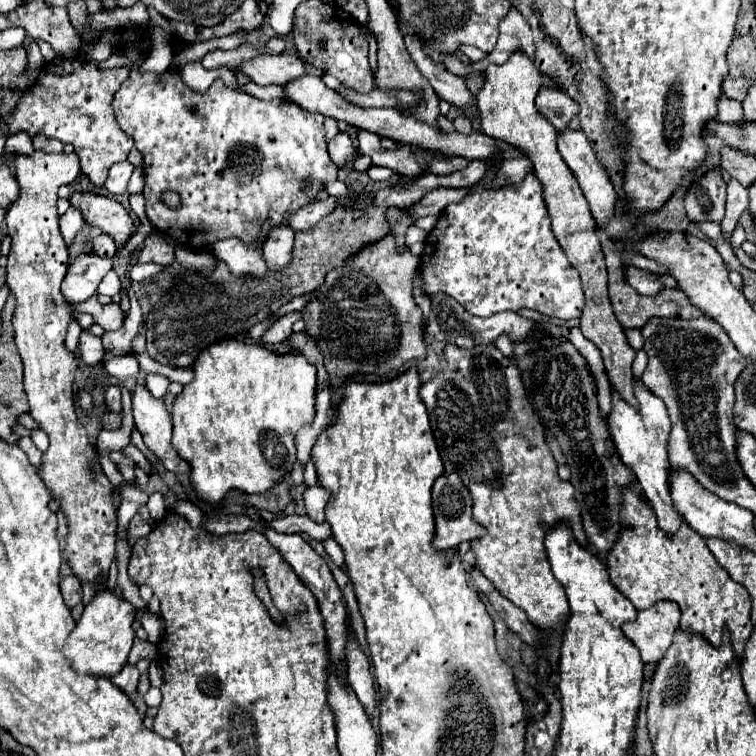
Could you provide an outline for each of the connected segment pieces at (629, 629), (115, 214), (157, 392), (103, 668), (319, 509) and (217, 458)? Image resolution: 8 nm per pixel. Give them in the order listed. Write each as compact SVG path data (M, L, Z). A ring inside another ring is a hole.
M659 601L659 605L639 611L635 621L623 625L623 633L639 649L643 663L657 663L665 655L679 627L679 617L679 605Z
M73 193L69 203L71 207L81 211L87 225L99 227L103 233L111 235L117 247L125 245L125 241L131 235L133 219L129 217L129 213L123 209L119 201L95 193Z
M147 375L147 389L153 393L153 397L163 397L167 387L169 387L169 379L161 377L161 375Z
M111 589L99 591L95 599L85 607L83 617L67 639L65 657L69 659L71 667L79 673L107 679L119 673L119 669L123 669L123 665L127 663L127 655L135 639L135 633L131 629L131 623L135 621L133 611L135 607L125 599L117 599Z
M319 485L315 487L309 487L305 493L303 493L303 501L305 501L305 511L307 515L315 521L315 523L323 523L325 521L325 505L329 501L329 493L327 489L321 489Z
M235 337L217 341L195 357L193 381L173 401L173 447L191 465L191 481L207 503L219 503L229 489L265 493L295 463L293 437L315 415L315 367L299 353L273 353L263 345L249 345Z

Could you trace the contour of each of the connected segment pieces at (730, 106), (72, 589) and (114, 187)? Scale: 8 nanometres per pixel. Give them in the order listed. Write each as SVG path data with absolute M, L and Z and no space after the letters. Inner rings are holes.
M725 95L719 97L719 121L733 121L733 123L739 123L743 119L743 109L741 109L741 103L735 101L735 99L729 99Z
M69 575L69 577L63 577L61 579L61 595L63 595L63 599L65 599L65 605L69 607L69 609L73 609L75 605L79 605L81 603L81 581L77 579L77 577L73 577L73 575Z
M129 161L115 163L115 165L109 169L109 177L107 177L107 181L105 181L105 189L107 189L111 195L125 193L133 169L135 169L135 167L133 167Z

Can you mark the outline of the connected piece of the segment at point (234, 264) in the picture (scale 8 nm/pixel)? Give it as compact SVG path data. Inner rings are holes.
M225 239L225 241L219 241L213 245L211 253L223 261L229 271L237 277L241 275L247 275L251 273L253 277L257 279L263 279L268 272L267 265L265 265L265 259L263 259L263 251L259 249L253 249L253 245L247 249L241 245L239 239Z

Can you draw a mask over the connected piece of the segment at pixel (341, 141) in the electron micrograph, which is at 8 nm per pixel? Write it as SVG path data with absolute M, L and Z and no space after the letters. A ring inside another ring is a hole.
M337 133L333 137L333 141L329 143L329 157L339 169L345 169L347 165L353 165L355 157L359 157L359 155L361 153L355 147L355 143L353 143L349 133Z

